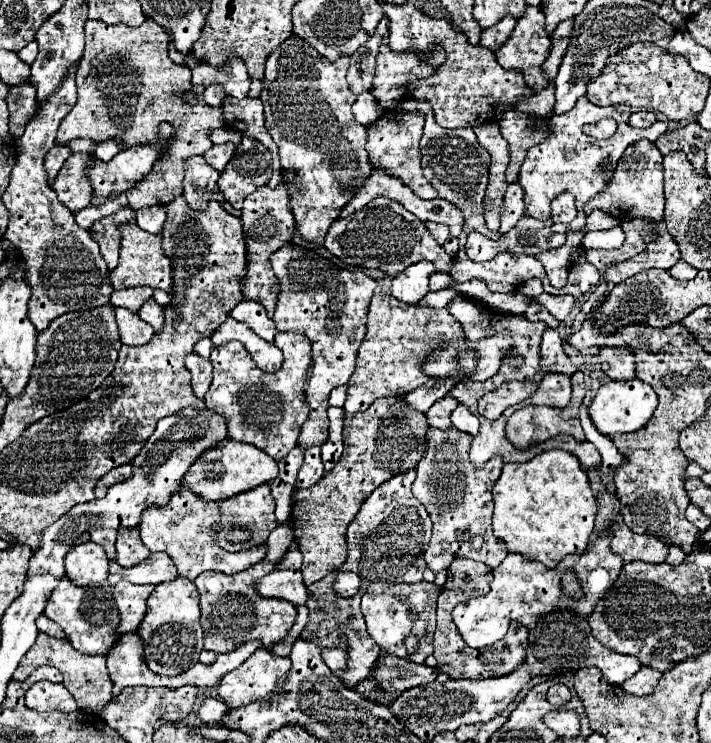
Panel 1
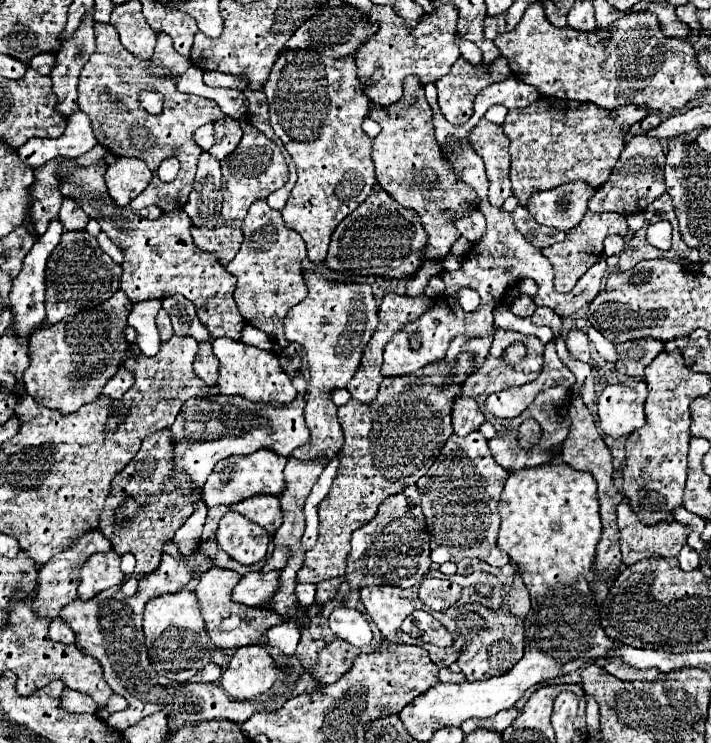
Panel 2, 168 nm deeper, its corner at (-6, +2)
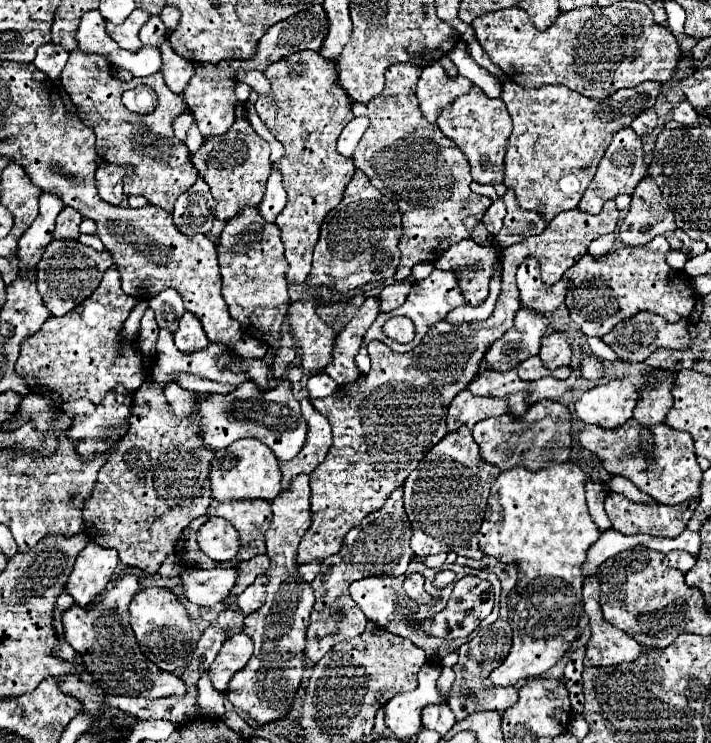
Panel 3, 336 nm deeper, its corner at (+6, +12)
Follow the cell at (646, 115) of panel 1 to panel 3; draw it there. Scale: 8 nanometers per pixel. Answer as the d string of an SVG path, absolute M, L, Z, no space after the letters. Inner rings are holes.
M648 108L648 110L642 112L640 116L636 116L634 122L632 122L632 130L634 130L638 136L650 134L650 132L654 130L654 126L656 126L656 112L654 112L654 108Z

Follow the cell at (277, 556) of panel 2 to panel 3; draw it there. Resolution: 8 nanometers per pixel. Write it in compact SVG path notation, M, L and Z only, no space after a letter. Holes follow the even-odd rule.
M258 554L258 556L250 558L250 560L240 562L238 564L240 576L238 576L238 580L236 580L234 588L232 588L232 594L242 594L260 574L264 574L268 570L268 566L270 566L270 560L268 560L266 554Z

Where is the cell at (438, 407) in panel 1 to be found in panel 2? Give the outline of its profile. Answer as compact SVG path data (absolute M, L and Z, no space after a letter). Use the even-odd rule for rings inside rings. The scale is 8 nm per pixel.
M456 398L452 410L452 426L456 436L468 436L478 430L484 422L484 414L478 408L478 402L472 398Z

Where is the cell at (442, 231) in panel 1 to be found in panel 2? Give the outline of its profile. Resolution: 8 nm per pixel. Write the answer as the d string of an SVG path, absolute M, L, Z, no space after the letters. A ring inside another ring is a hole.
M406 76L402 84L404 84L404 94L402 94L402 98L396 104L392 104L388 108L374 108L368 114L372 120L376 120L382 126L382 132L372 142L372 162L374 162L374 168L376 168L376 180L378 180L378 184L398 204L402 204L402 206L412 208L414 212L418 212L418 216L422 220L422 226L426 230L426 236L428 236L426 246L424 246L426 250L424 250L422 262L426 262L428 258L432 258L434 262L440 262L440 260L444 260L450 254L452 244L460 238L460 232L454 226L456 216L460 218L460 216L468 216L468 214L476 212L480 200L478 200L478 194L474 192L472 186L468 186L468 184L464 184L464 182L460 182L456 178L456 172L452 170L452 166L448 166L448 162L442 156L442 150L440 150L440 146L436 142L436 136L434 136L432 110L426 104L426 100L420 98L420 96L424 96L424 86L420 86L420 78Z

